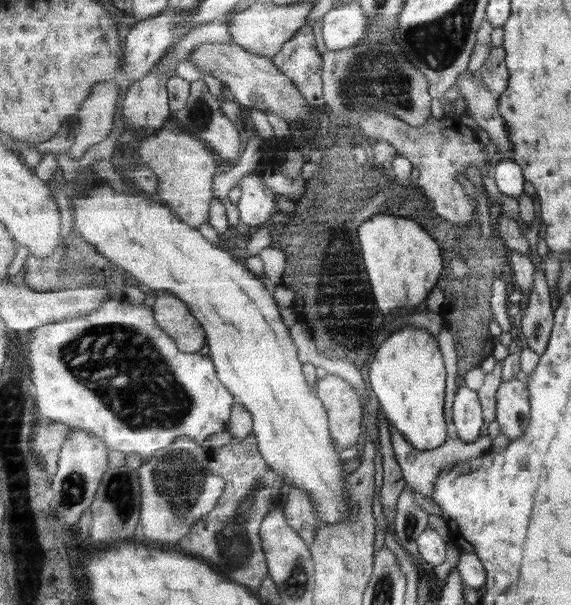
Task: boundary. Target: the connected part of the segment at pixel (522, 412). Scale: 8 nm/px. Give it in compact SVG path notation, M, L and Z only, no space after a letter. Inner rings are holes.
M522 380L502 381L497 389L497 423L510 441L522 438L530 426L530 399L529 384Z

